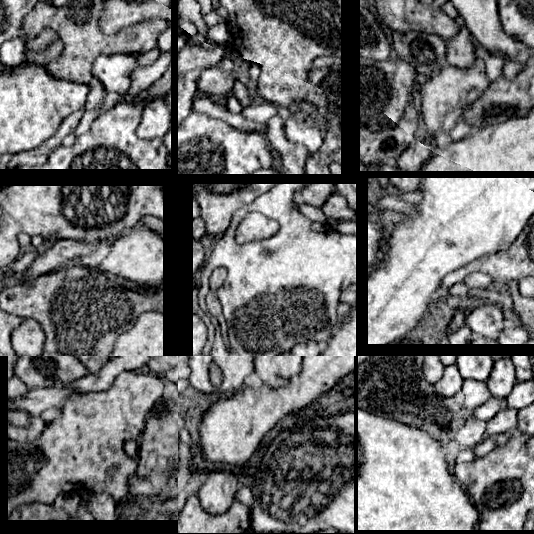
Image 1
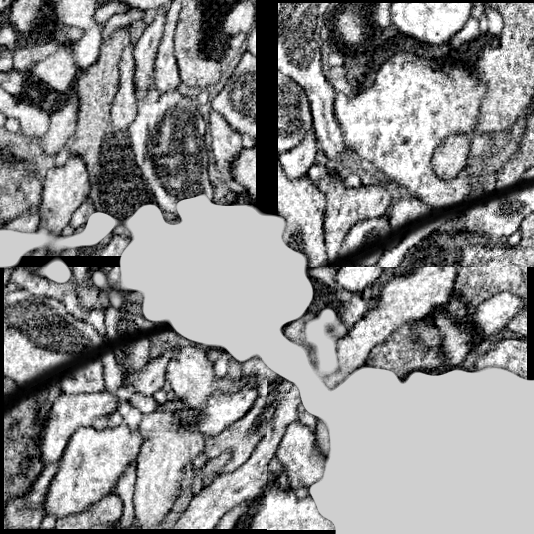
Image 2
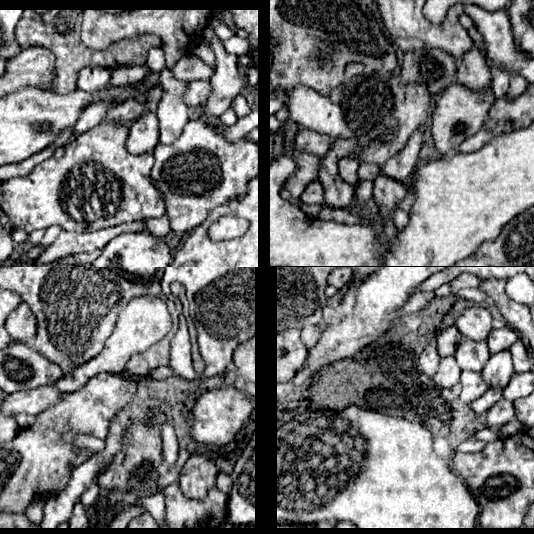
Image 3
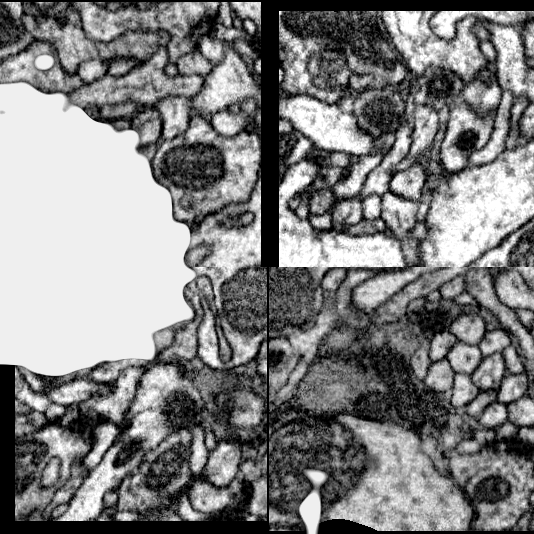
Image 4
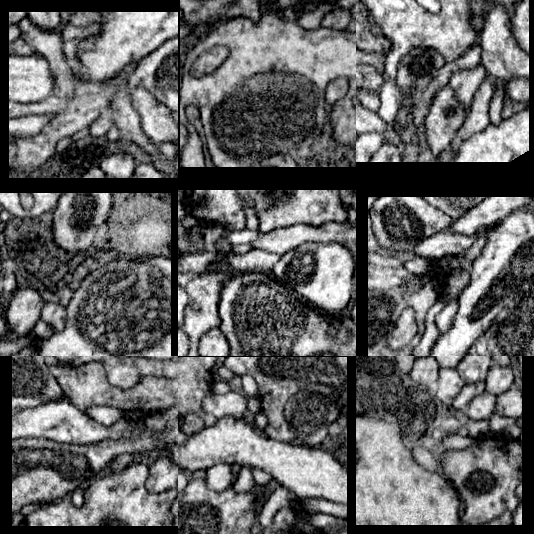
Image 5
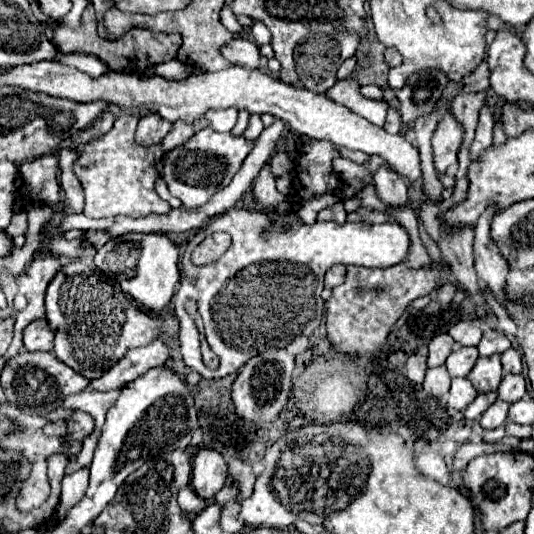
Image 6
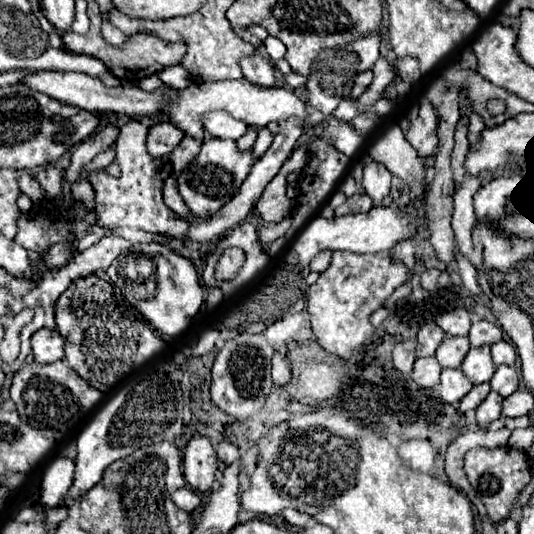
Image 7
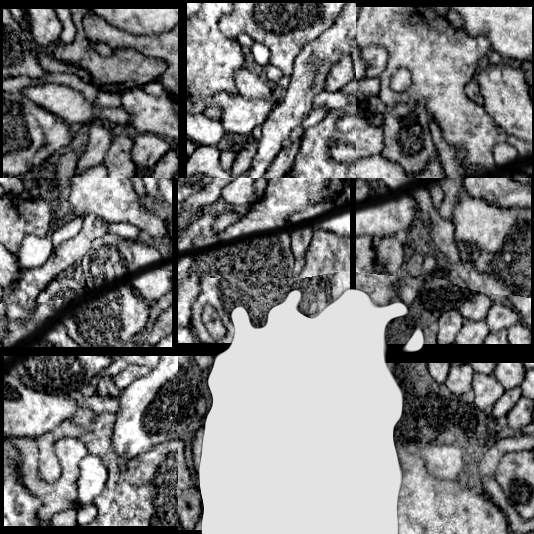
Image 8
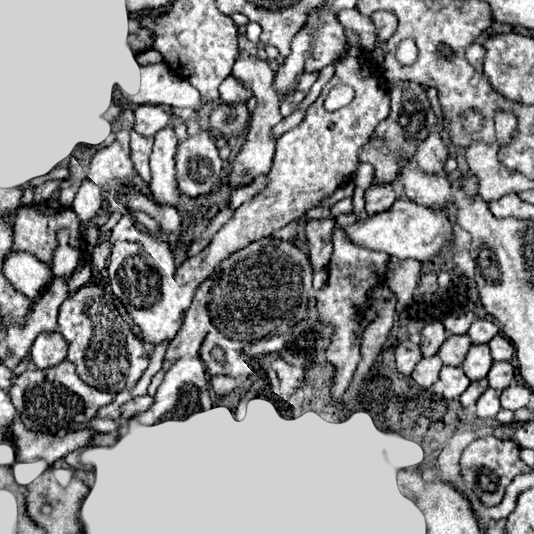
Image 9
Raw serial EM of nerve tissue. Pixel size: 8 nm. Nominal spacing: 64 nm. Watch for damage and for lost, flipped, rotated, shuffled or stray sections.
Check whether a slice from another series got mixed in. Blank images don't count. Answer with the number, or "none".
2

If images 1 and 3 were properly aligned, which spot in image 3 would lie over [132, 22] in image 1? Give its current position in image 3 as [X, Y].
[121, 36]

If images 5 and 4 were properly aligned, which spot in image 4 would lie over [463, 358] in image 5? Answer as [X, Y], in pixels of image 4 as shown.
[477, 365]

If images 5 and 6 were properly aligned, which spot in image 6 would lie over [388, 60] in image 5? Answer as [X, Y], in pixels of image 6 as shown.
[394, 76]

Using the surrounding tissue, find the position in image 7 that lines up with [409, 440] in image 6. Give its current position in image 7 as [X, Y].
[399, 431]

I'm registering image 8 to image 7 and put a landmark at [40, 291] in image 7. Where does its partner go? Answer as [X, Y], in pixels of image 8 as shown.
[15, 290]

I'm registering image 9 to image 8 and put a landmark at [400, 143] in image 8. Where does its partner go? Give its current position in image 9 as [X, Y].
[401, 110]

